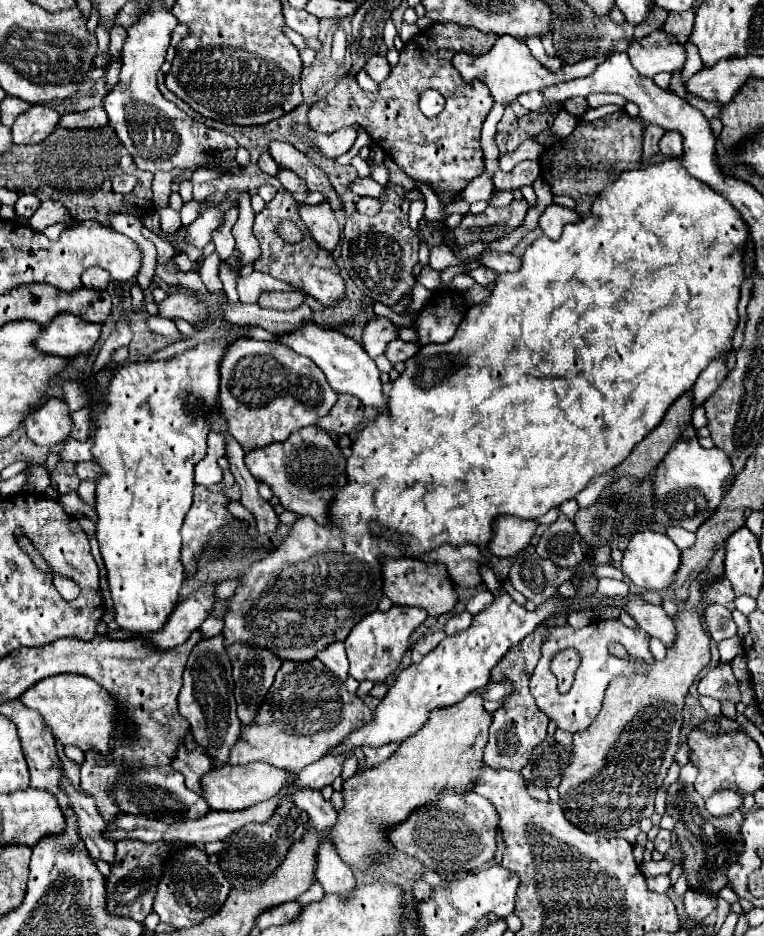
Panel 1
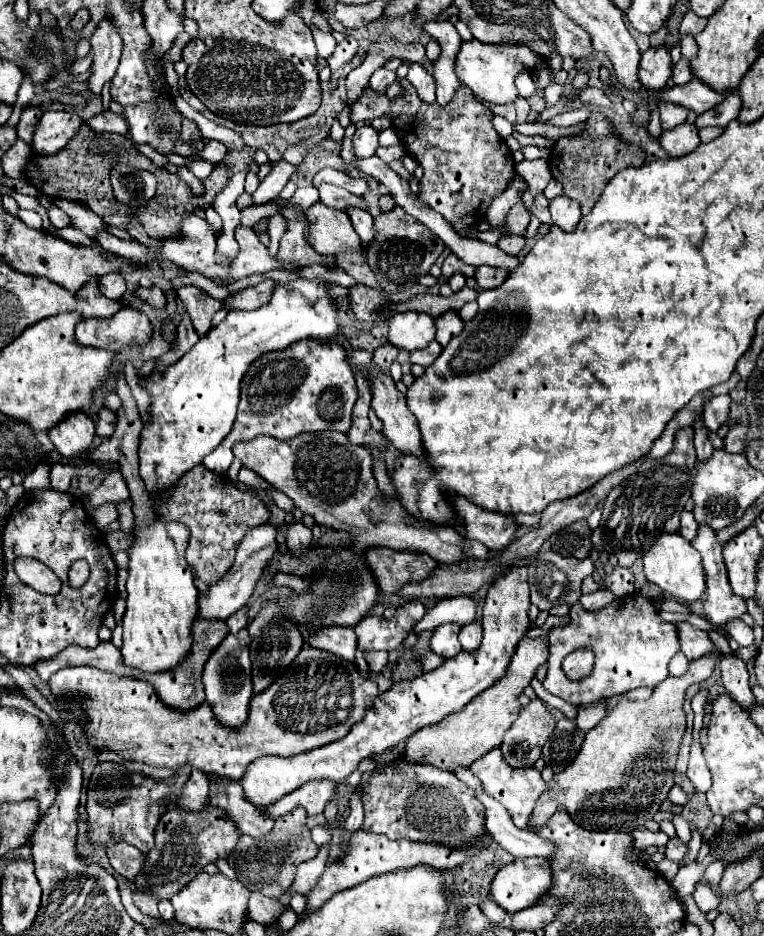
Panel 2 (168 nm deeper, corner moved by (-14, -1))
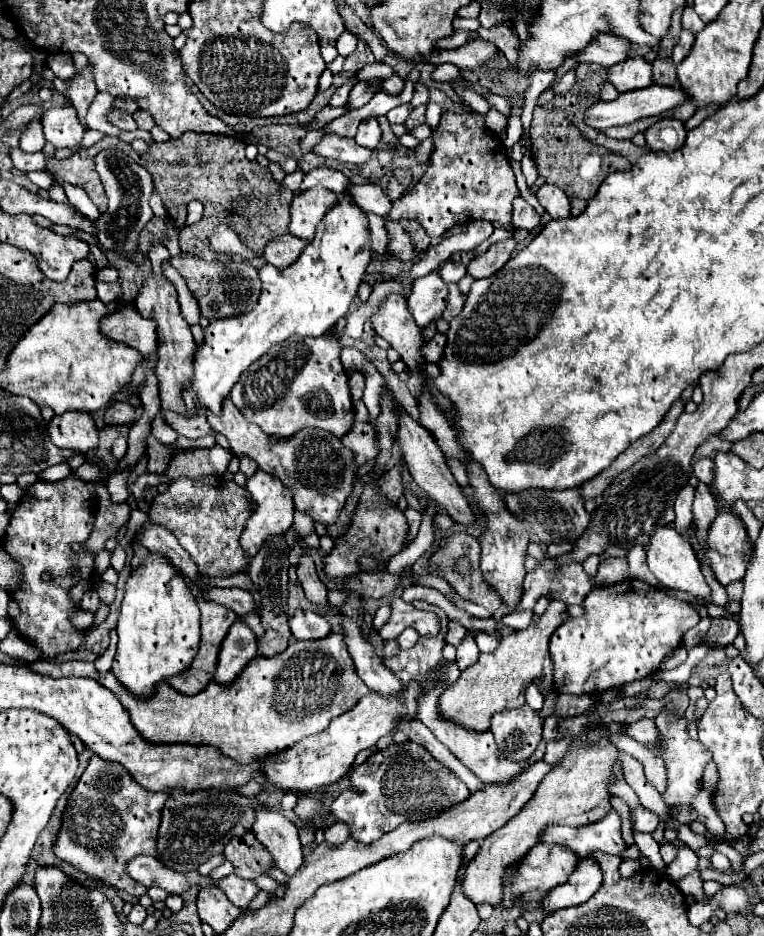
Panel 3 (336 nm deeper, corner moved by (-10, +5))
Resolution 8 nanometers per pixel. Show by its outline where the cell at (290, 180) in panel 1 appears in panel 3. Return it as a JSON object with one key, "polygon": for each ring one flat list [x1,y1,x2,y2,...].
{"polygon":[[354,185,350,189,350,195,360,209,380,217,386,217,392,205,392,201,388,199,388,195,380,185]]}

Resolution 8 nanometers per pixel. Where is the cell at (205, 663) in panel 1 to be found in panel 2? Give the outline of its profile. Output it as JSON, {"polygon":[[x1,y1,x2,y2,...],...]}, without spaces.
{"polygon":[[242,629,238,635,228,635,210,655,210,659,204,665,202,683,206,693,206,703,212,707,214,717,224,727,230,727,238,731,248,719,250,699,252,699,252,679,250,679,250,637,248,631]]}

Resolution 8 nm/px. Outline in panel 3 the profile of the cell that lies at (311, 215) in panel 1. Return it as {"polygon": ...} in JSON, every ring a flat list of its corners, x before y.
{"polygon":[[314,187,294,195,290,203,290,233,312,241,316,225,326,215,326,211,334,207,334,203,338,203,338,195,324,187]]}

